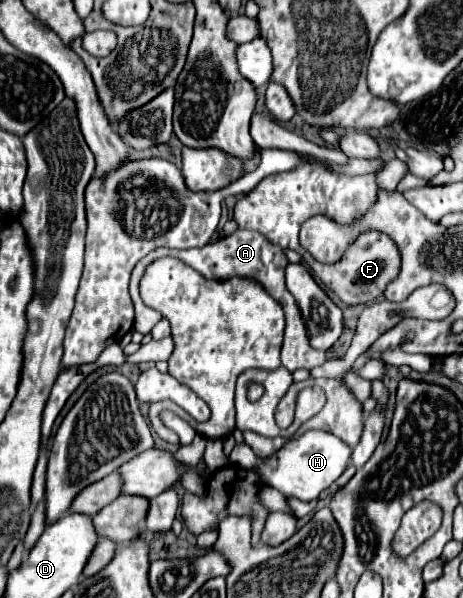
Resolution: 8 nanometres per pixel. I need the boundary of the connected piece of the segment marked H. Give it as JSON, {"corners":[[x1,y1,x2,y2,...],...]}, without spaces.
{"corners":[[309,430,299,438,289,440,273,458,257,460,253,450,247,444,235,444,235,448,229,454,229,462,241,468,259,468,263,478,269,482,269,486,277,488,281,494,289,498,297,498,303,502,315,500,323,490,327,490,347,468,351,456,351,448,343,444,333,434,327,434,323,430]]}

